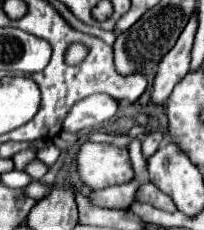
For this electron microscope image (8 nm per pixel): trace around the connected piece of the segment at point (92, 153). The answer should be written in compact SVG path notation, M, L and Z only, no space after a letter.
M90 141L78 153L78 173L90 189L104 189L134 177L126 147Z

